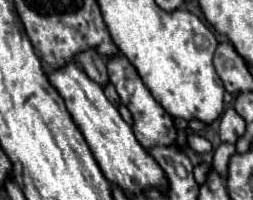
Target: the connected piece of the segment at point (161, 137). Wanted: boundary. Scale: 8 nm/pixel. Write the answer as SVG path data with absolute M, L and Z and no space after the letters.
M117 53L113 57L107 59L107 71L109 71L109 81L115 85L121 103L129 107L131 115L133 115L133 133L137 137L137 141L145 147L161 147L161 145L171 145L175 141L175 125L171 115L153 99L153 95L145 89L141 77L137 75L137 69L125 59L123 53Z

